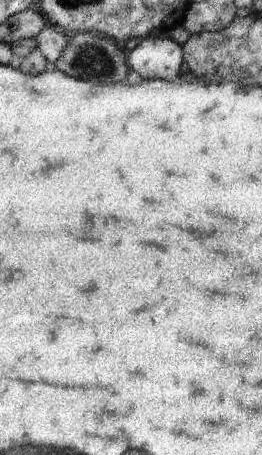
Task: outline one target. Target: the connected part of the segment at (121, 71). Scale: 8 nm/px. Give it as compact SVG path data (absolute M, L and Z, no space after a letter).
M78 32L74 37L70 38L62 57L51 66L51 68L62 71L66 75L90 81L90 83L120 83L120 81L127 81L129 66L126 65L124 53L118 49L118 45L114 40L107 38L99 33Z

